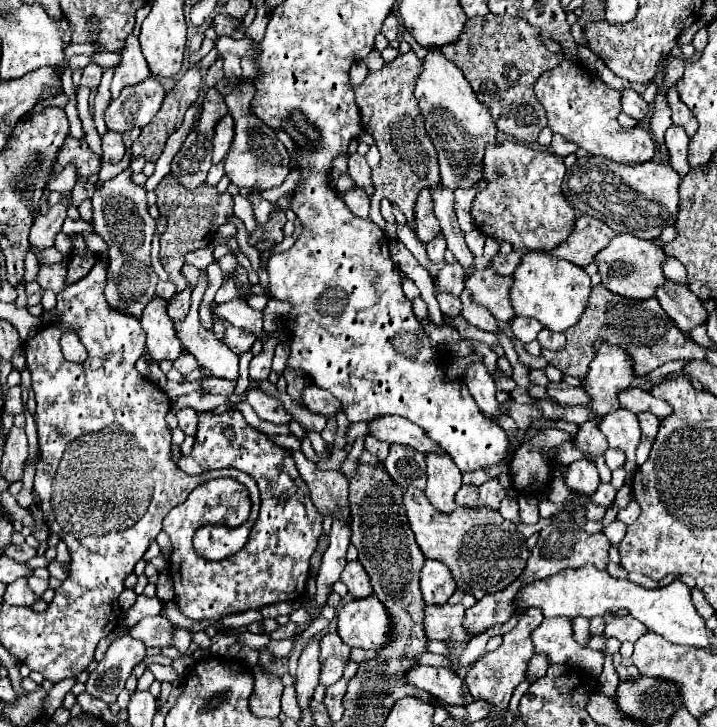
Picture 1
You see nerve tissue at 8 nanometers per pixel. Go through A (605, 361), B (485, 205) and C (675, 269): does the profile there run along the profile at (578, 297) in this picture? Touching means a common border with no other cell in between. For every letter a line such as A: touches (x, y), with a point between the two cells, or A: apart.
A: apart
B: touches (536, 250)
C: apart

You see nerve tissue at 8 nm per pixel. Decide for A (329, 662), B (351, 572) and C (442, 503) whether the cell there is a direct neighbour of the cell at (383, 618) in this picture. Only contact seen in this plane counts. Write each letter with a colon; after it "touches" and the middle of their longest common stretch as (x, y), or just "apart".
A: touches (343, 641)
B: touches (364, 597)
C: apart

